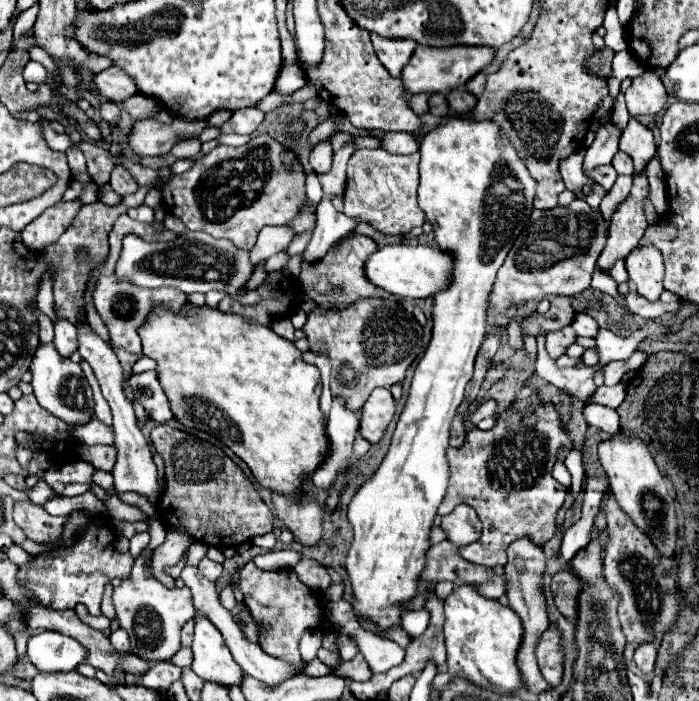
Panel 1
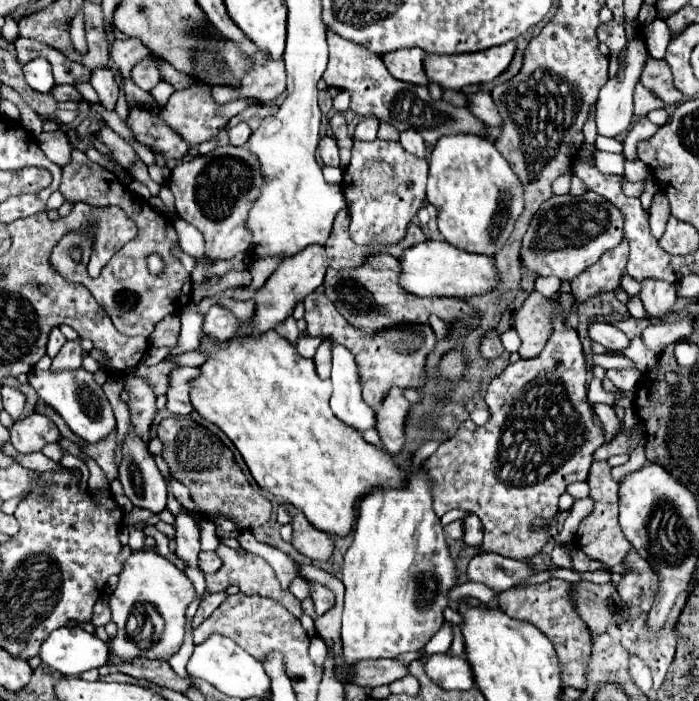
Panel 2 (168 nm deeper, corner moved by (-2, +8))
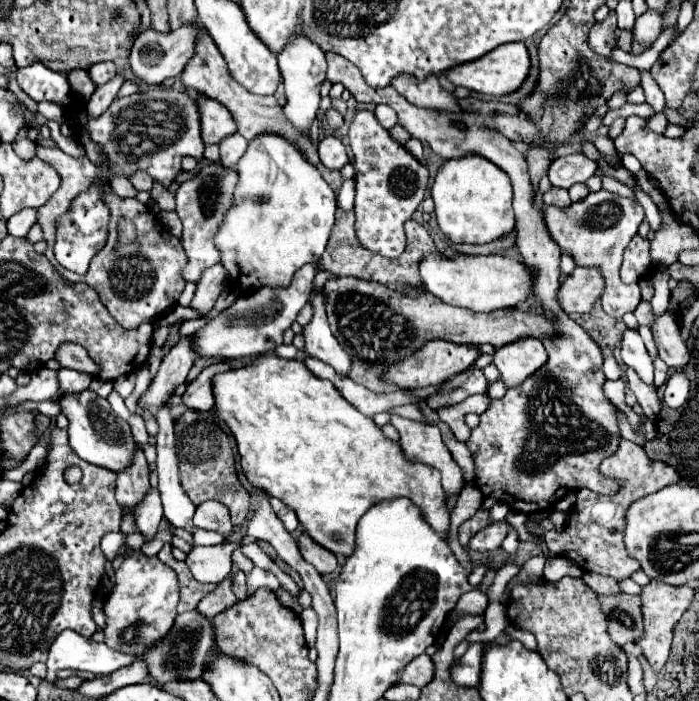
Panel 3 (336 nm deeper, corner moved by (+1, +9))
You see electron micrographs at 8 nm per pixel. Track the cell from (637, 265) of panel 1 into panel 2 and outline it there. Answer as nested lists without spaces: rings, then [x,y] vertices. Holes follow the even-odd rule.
[[[655,278],[641,280],[641,294],[639,296],[641,296],[643,306],[649,312],[649,316],[655,316],[655,318],[667,316],[667,312],[671,312],[671,306],[677,298],[675,286],[655,280]]]

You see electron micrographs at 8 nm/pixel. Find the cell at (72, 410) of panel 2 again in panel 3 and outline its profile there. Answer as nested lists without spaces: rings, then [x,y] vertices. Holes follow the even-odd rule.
[[[86,389],[80,395],[66,395],[58,399],[62,405],[64,415],[68,417],[68,433],[70,433],[70,445],[76,451],[76,455],[92,465],[100,465],[104,469],[110,469],[114,473],[124,471],[126,467],[132,465],[132,457],[136,451],[136,441],[130,433],[130,425],[122,421],[110,407],[110,403],[90,389]]]

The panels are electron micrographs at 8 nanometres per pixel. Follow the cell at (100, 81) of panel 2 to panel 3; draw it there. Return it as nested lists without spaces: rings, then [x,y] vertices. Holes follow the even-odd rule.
[[[106,61],[106,63],[96,63],[94,67],[88,69],[92,81],[96,85],[104,85],[106,81],[110,81],[114,75],[116,75],[116,65],[112,61]]]

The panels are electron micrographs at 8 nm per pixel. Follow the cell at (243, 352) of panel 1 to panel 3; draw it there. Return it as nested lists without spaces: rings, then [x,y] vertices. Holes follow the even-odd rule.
[[[274,353],[260,355],[254,363],[218,373],[214,379],[214,399],[218,417],[230,427],[238,441],[242,457],[242,469],[246,479],[292,507],[306,533],[324,549],[334,555],[350,557],[356,545],[356,525],[360,517],[384,499],[408,497],[420,511],[426,523],[442,537],[450,531],[450,511],[446,505],[446,493],[440,485],[440,473],[418,461],[408,461],[402,447],[384,437],[382,429],[366,415],[362,415],[352,403],[348,403],[340,391],[324,379],[312,375],[312,371],[300,359],[280,359]]]

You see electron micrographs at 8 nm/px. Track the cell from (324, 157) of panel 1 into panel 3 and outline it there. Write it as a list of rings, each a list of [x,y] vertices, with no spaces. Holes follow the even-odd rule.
[[[324,137],[318,145],[318,153],[320,153],[320,161],[328,169],[342,169],[350,161],[344,143],[338,137]]]

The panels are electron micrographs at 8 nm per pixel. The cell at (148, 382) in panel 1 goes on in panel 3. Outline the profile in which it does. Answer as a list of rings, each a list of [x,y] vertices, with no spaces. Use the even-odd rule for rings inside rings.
[[[216,363],[216,365],[210,365],[206,367],[198,379],[194,379],[186,393],[184,393],[184,405],[188,409],[194,409],[194,411],[208,411],[214,407],[214,393],[212,393],[212,381],[214,381],[214,375],[216,373],[222,373],[222,371],[230,371],[232,367],[228,363]]]

